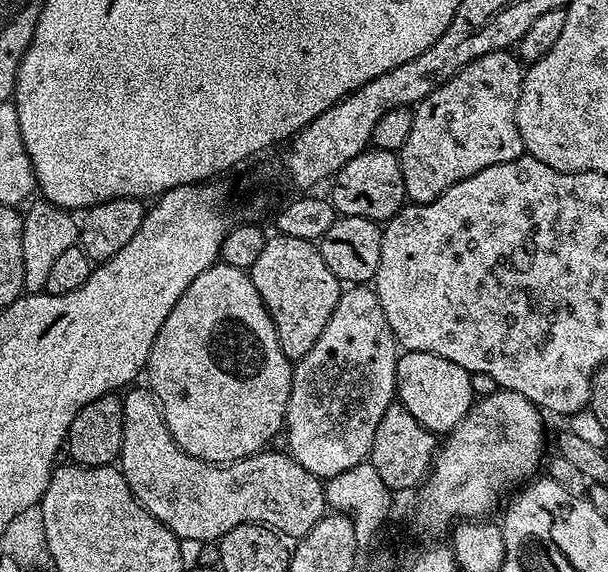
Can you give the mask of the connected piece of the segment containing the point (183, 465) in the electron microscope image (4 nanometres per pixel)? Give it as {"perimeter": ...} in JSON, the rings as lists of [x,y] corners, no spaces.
{"perimeter":[[[141,387],[141,389],[136,388],[129,388],[122,397],[124,403],[122,407],[122,447],[120,448],[118,458],[118,468],[123,473],[132,494],[140,500],[141,507],[146,511],[150,511],[150,515],[154,515],[154,519],[161,521],[174,536],[180,538],[181,542],[212,541],[212,543],[216,543],[219,542],[222,535],[226,535],[226,531],[230,531],[239,525],[245,525],[246,523],[266,525],[269,529],[275,529],[277,533],[283,535],[285,538],[299,539],[306,535],[306,531],[310,531],[310,527],[314,527],[314,523],[318,523],[318,519],[324,517],[326,506],[324,501],[324,486],[321,478],[316,477],[310,471],[306,471],[306,467],[302,467],[302,463],[295,461],[287,452],[268,453],[269,451],[261,451],[251,453],[249,457],[243,457],[241,461],[230,461],[223,465],[213,465],[211,461],[198,459],[194,455],[182,451],[182,447],[178,447],[178,443],[174,443],[174,439],[164,422],[164,412],[160,410],[160,404],[156,402],[156,398],[152,396],[151,392],[144,387]]]}

